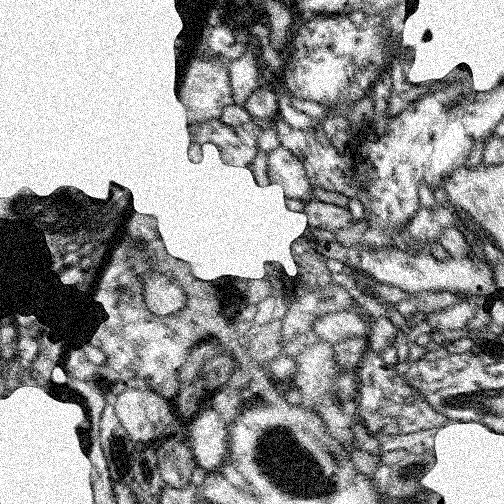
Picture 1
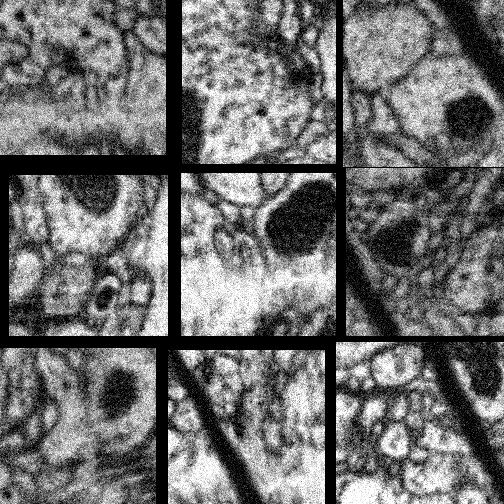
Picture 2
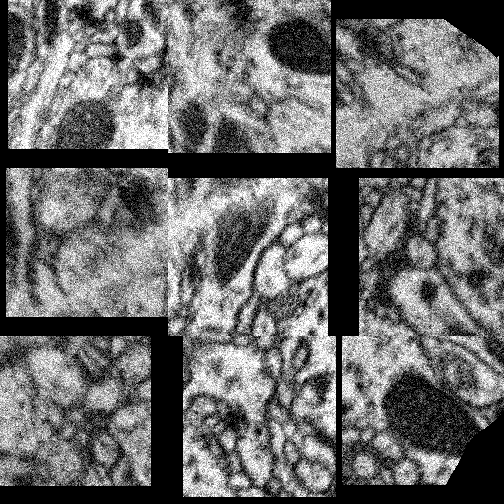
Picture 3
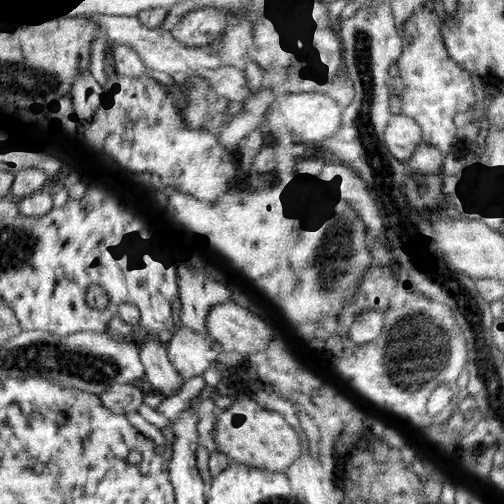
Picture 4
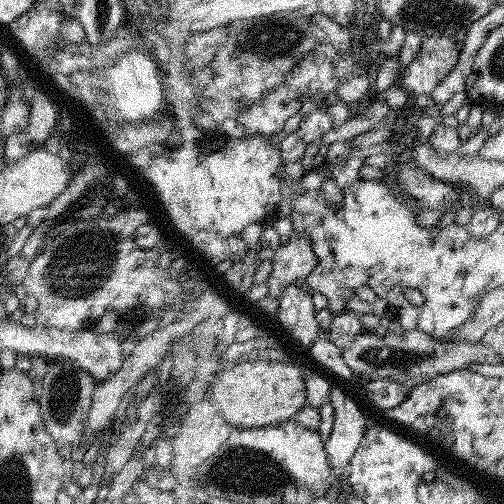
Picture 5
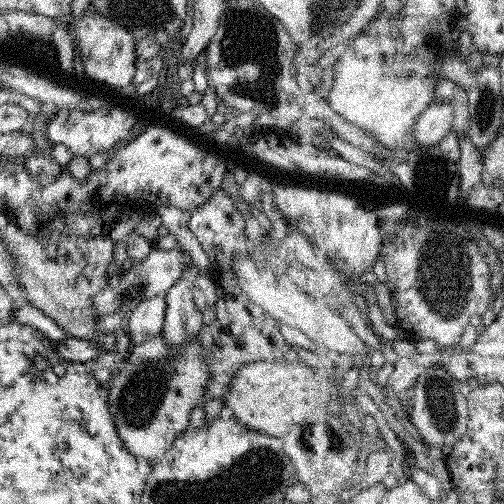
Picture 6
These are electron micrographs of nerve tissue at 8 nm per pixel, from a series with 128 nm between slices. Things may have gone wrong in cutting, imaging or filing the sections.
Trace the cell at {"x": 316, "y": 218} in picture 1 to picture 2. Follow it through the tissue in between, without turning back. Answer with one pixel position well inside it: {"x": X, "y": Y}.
{"x": 156, "y": 33}

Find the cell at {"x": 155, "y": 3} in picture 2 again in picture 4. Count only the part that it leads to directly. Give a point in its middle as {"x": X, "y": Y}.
{"x": 197, "y": 293}

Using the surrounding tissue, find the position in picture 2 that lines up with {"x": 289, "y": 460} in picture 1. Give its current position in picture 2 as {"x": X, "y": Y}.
{"x": 122, "y": 402}

